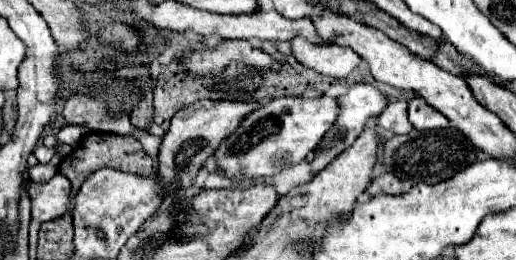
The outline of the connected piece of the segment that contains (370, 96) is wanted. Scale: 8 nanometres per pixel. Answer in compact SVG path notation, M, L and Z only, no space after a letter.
M354 84L354 86L348 88L346 94L338 96L336 102L340 106L340 114L338 114L334 126L324 134L324 138L320 140L320 144L316 146L316 150L310 154L310 172L312 172L312 176L318 174L320 170L324 170L340 152L344 152L350 144L354 144L354 140L362 134L362 130L366 126L366 120L370 116L380 114L382 108L386 106L386 98L372 84Z

